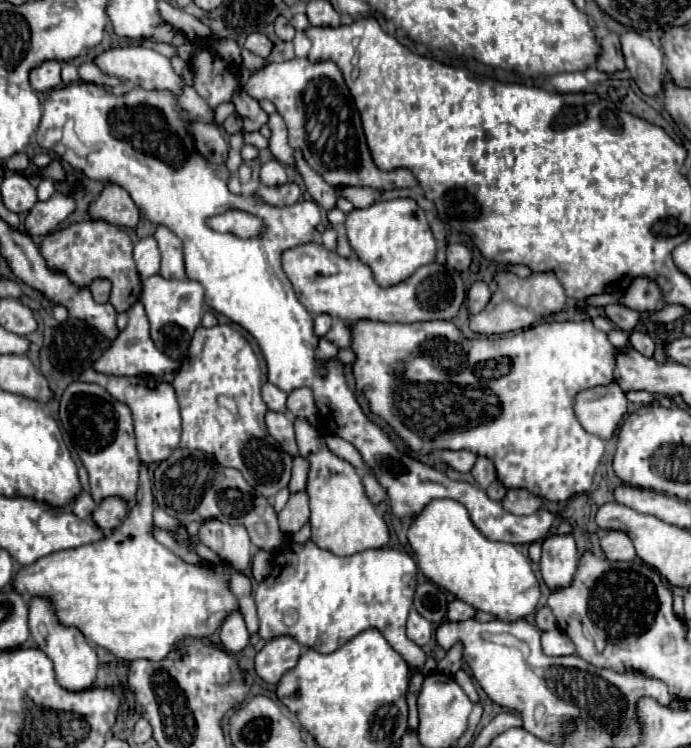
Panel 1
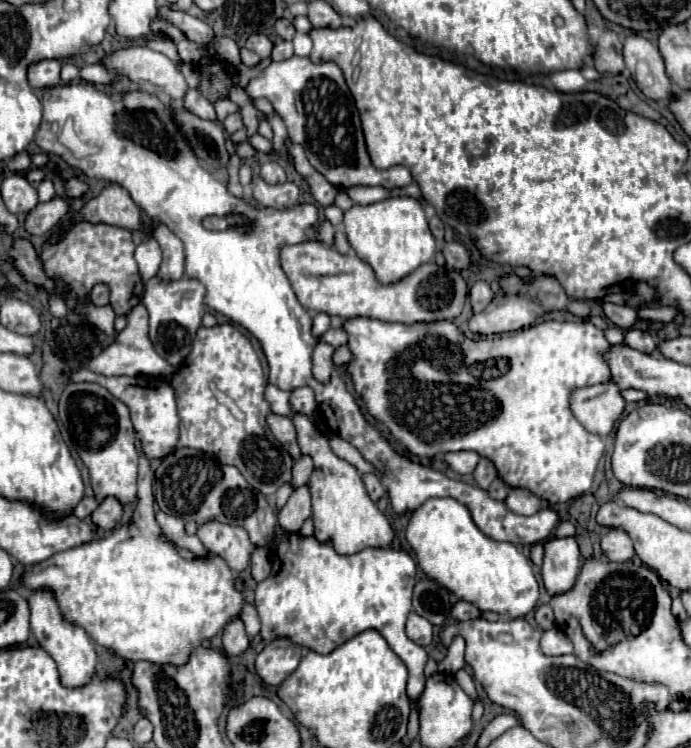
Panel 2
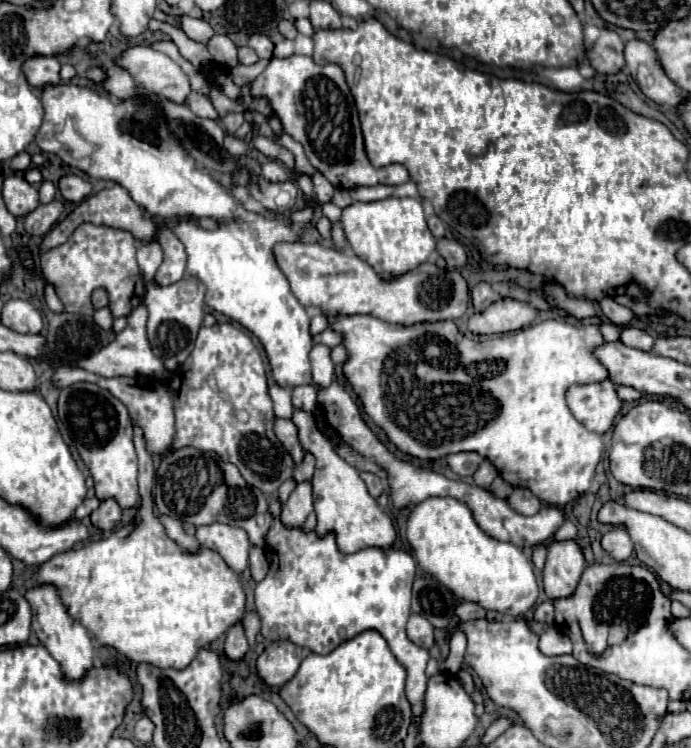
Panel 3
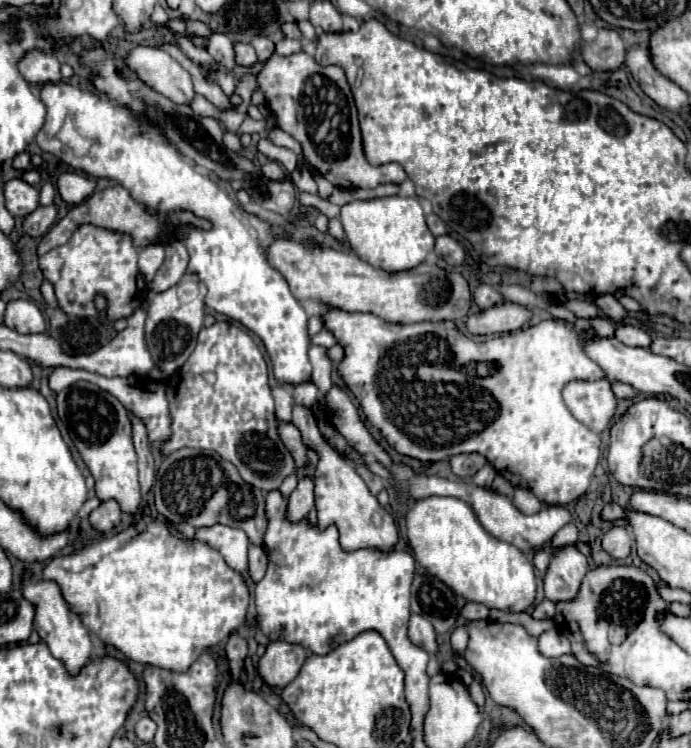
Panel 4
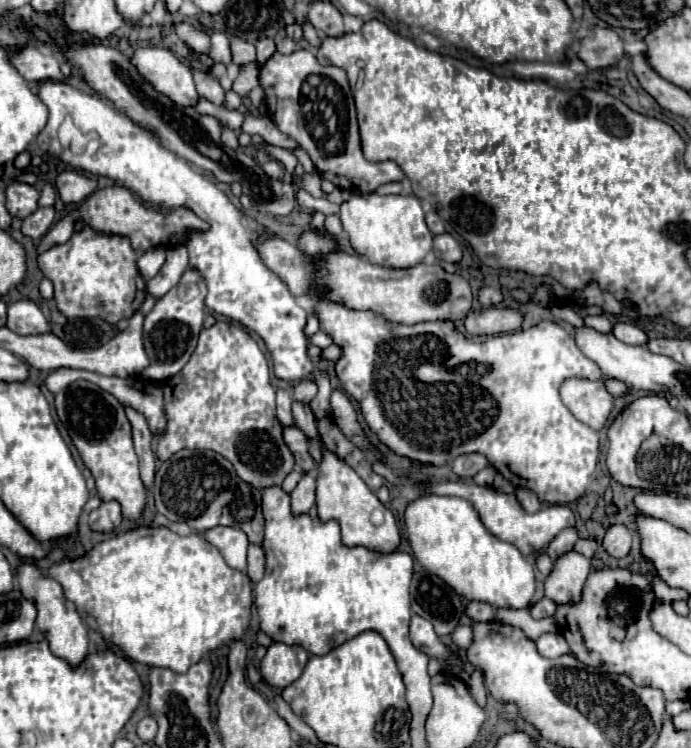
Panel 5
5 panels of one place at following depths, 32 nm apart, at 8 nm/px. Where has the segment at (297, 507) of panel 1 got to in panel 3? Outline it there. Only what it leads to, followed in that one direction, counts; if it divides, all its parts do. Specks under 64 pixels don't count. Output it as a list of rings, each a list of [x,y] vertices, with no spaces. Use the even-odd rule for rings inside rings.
[[[308,484],[302,496],[292,505],[287,513],[282,516],[282,522],[286,526],[300,526],[304,524],[306,516],[312,512],[314,502],[312,502],[312,484]]]

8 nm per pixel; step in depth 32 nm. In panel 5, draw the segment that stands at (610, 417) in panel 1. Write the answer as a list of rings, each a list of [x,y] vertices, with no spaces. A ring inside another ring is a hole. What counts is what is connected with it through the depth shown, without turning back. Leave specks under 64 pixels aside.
[[[568,378],[560,386],[560,396],[566,408],[592,430],[604,428],[610,410],[612,396],[604,388],[604,380],[592,382],[584,378]]]

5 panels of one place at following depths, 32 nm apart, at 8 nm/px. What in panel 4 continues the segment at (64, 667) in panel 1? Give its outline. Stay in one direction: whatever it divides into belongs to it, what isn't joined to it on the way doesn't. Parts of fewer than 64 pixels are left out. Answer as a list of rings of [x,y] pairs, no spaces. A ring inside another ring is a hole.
[[[24,570],[24,574],[22,574],[22,594],[36,608],[34,628],[38,630],[42,640],[48,644],[52,656],[62,660],[70,674],[78,674],[80,668],[86,666],[90,662],[90,656],[92,656],[92,644],[90,644],[90,638],[88,638],[88,630],[84,628],[80,616],[74,614],[72,606],[64,600],[64,596],[60,592],[60,586],[56,582],[52,582],[52,580],[32,582],[32,576],[34,574],[30,570]]]

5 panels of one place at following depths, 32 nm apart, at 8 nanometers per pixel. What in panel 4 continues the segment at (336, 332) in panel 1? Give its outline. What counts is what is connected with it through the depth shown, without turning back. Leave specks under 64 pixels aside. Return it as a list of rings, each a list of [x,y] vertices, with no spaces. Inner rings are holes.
[[[320,330],[316,336],[312,336],[312,344],[318,344],[318,346],[324,346],[324,348],[330,348],[336,344],[334,336],[328,332],[328,330]]]

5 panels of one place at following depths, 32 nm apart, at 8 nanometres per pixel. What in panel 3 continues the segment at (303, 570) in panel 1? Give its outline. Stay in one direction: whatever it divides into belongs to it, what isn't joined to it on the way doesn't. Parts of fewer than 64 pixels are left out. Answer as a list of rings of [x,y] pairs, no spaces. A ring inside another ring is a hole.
[[[276,494],[270,496],[268,512],[272,512],[272,528],[266,536],[266,548],[270,550],[270,570],[262,582],[256,586],[256,612],[262,622],[262,636],[268,642],[274,640],[292,640],[294,644],[308,648],[316,654],[328,654],[342,642],[354,638],[364,630],[376,630],[388,642],[392,654],[406,670],[406,698],[412,704],[412,722],[420,730],[420,720],[424,712],[424,696],[426,696],[426,664],[428,652],[416,644],[412,644],[406,636],[406,622],[410,616],[410,590],[416,574],[414,558],[404,550],[380,550],[380,548],[364,548],[354,554],[342,554],[336,546],[334,532],[324,536],[306,532],[302,526],[288,528],[282,520],[282,502]]]

